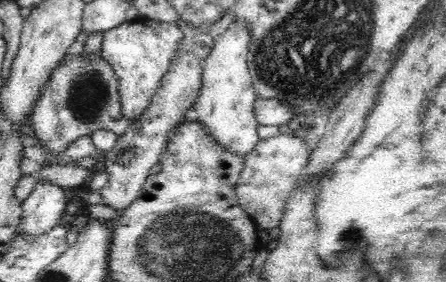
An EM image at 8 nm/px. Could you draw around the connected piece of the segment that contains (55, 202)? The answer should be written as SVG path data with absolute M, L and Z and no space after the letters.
M38 182L30 196L22 201L22 219L18 238L30 242L34 238L52 233L63 223L66 208L66 196L58 184Z

